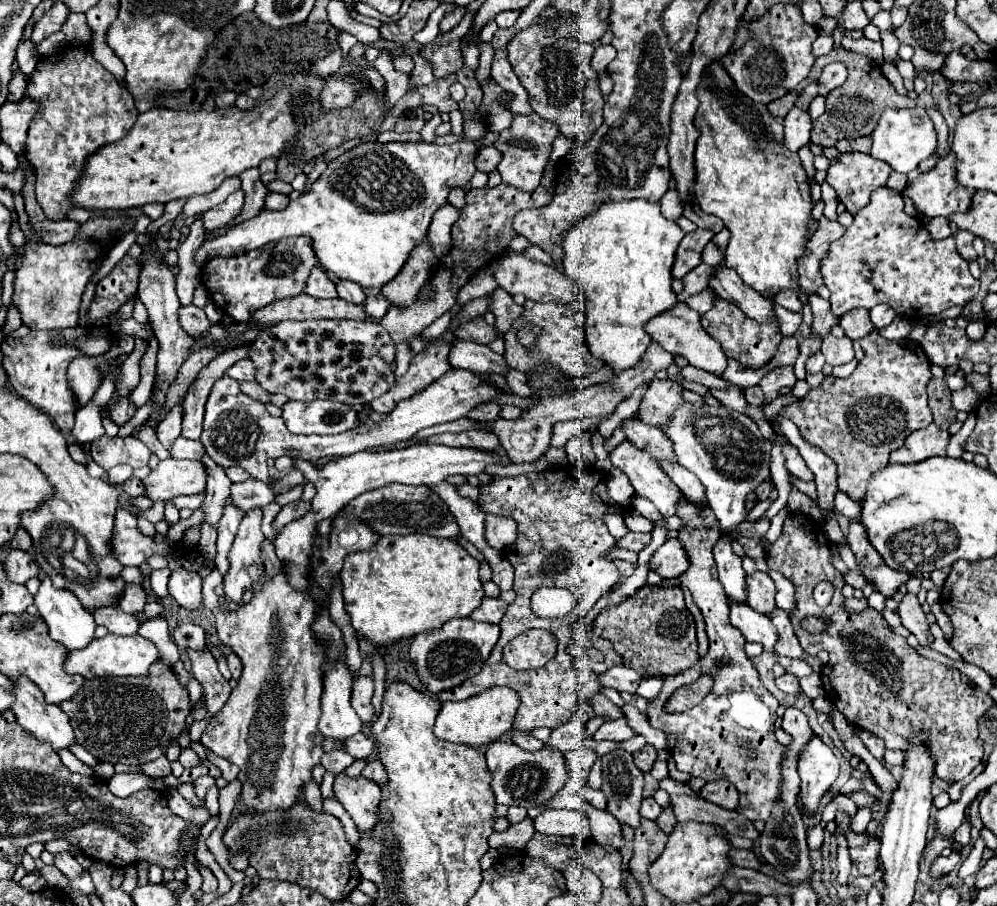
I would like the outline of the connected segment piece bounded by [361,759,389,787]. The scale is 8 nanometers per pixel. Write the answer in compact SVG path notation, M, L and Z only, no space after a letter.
M371 759L369 761L369 765L363 769L363 773L361 773L363 777L367 777L367 779L371 779L371 781L375 781L377 785L387 785L389 783L389 777L387 777L387 771L385 771L385 767L383 767L383 763L379 761L379 759Z

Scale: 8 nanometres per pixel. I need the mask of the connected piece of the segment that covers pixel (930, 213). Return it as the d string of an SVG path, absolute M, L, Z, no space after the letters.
M949 153L935 169L913 179L905 195L913 199L919 213L927 217L949 217L951 213L969 209L975 189L963 189L955 181L955 153Z

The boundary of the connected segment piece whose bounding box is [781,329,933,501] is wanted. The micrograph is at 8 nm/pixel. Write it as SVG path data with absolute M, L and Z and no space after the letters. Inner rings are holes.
M877 329L867 337L861 337L859 345L865 351L865 357L849 377L825 377L825 381L817 389L811 389L803 399L783 407L781 411L799 427L801 435L811 445L821 447L823 453L837 463L839 491L847 493L855 501L859 501L859 497L867 493L871 477L879 469L887 467L889 453L893 449L899 449L909 433L923 429L933 421L931 409L927 405L927 383L931 381L931 365L925 359L921 345L911 341L887 341L879 335Z

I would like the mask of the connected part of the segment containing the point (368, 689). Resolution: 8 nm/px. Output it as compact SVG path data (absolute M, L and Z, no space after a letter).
M363 675L363 677L355 679L353 693L351 693L351 705L363 723L371 721L371 717L375 715L375 709L371 705L373 691L375 691L373 689L373 675Z

